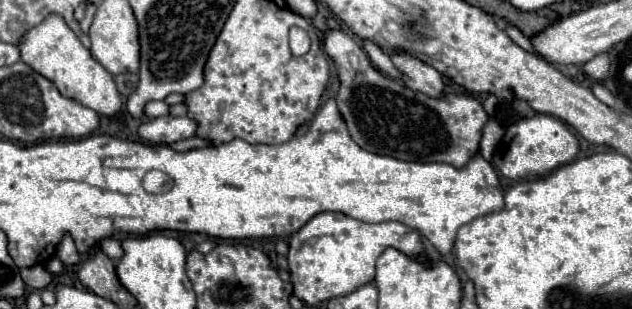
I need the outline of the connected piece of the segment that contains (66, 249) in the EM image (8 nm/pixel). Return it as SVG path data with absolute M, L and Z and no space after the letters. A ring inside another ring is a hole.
M68 234L62 238L56 256L58 256L58 258L62 260L62 264L66 264L66 266L72 266L72 264L78 264L78 262L80 262L80 254L78 254L78 250L76 250L76 246L74 246L74 240L72 240Z

